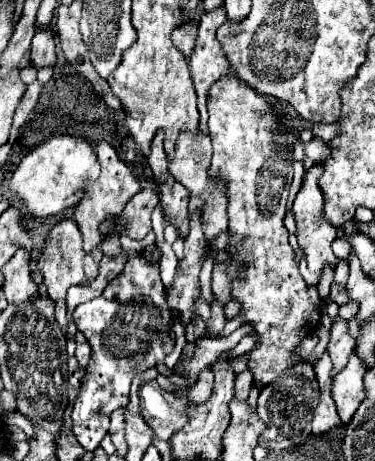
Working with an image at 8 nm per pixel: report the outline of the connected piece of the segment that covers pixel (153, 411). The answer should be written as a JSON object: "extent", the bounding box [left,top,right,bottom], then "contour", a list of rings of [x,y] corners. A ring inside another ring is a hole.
{"extent":[139,381,187,439],"contour":[[[149,381],[149,383],[143,383],[141,389],[139,389],[139,399],[141,399],[141,413],[145,417],[145,423],[149,427],[153,427],[153,435],[157,439],[169,439],[169,435],[173,433],[177,421],[183,421],[183,419],[177,419],[179,415],[183,415],[183,405],[187,405],[187,399],[185,397],[173,397],[171,393],[167,391],[161,391],[161,387],[157,385],[157,381]]]}

